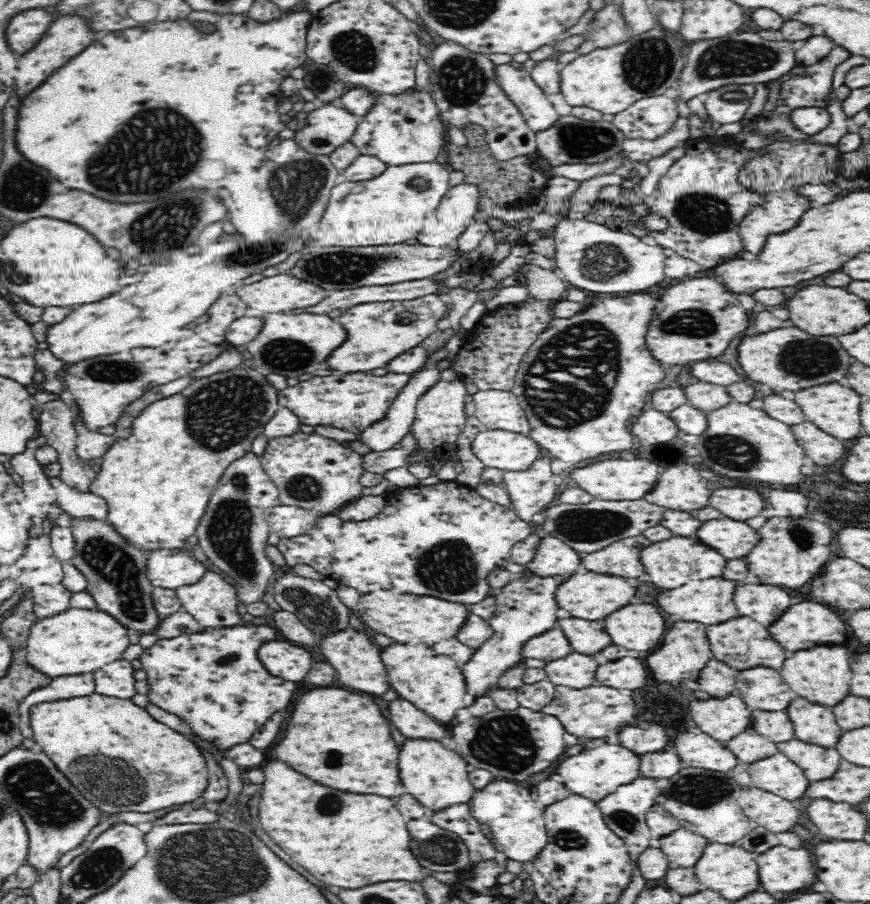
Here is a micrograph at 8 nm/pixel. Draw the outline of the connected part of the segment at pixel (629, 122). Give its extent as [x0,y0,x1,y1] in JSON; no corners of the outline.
[612,93,679,140]

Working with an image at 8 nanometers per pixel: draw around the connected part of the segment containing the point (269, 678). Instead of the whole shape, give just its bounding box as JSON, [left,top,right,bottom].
[139,623,296,752]

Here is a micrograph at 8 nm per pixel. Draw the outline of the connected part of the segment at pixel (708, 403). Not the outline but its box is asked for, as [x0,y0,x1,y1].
[683,382,732,412]

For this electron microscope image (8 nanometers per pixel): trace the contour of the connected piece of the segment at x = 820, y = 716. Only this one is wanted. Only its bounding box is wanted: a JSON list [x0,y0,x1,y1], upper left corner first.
[786,697,842,748]

